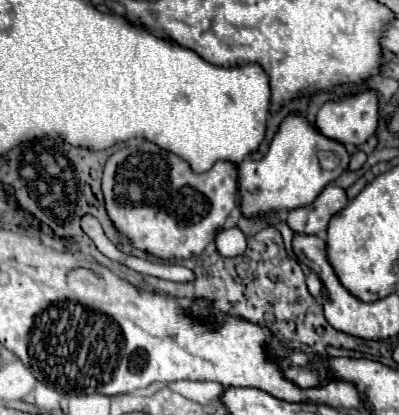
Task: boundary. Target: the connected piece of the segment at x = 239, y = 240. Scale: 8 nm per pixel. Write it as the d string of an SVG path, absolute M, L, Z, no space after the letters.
M238 228L220 230L216 234L216 246L222 256L240 256L246 250L246 236Z

